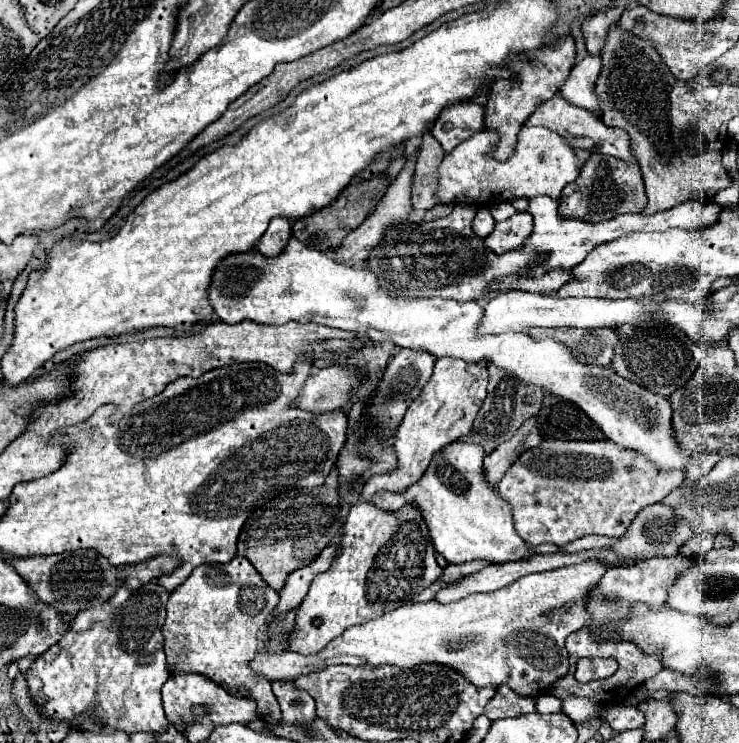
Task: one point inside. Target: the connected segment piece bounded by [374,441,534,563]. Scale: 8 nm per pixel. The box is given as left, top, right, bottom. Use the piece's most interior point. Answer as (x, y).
(468, 520)

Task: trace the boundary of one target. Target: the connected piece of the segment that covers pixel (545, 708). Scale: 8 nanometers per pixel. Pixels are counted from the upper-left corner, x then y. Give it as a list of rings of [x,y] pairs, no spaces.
[[[542,694],[536,698],[536,709],[540,714],[561,713],[561,701],[550,694]]]

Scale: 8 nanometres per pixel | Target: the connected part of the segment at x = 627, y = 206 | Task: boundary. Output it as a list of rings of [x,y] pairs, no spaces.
[[[592,153],[592,157],[580,169],[580,177],[564,187],[558,213],[562,217],[578,217],[600,223],[622,213],[640,213],[646,201],[648,199],[644,191],[644,179],[636,161],[624,161],[618,157]]]

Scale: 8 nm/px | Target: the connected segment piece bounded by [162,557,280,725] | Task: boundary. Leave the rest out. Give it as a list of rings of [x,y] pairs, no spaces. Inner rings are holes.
[[[234,557],[230,563],[206,563],[198,565],[192,575],[178,585],[166,605],[166,621],[162,627],[164,633],[164,651],[168,659],[170,673],[202,673],[220,683],[232,695],[248,695],[258,703],[258,715],[266,723],[280,721],[280,707],[270,689],[270,683],[252,673],[250,661],[256,653],[256,633],[266,625],[268,617],[278,605],[278,593],[268,587],[260,573],[252,567],[246,557]]]

